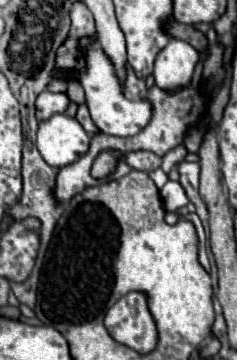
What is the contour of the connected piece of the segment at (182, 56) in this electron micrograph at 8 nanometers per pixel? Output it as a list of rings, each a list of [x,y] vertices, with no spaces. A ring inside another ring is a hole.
[[[169,40],[157,54],[153,78],[161,90],[175,90],[191,82],[195,64],[199,62],[197,50],[183,40]]]

